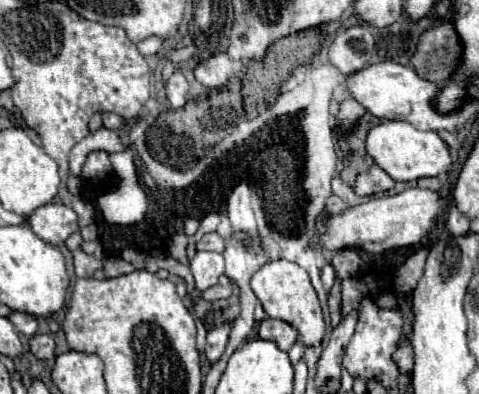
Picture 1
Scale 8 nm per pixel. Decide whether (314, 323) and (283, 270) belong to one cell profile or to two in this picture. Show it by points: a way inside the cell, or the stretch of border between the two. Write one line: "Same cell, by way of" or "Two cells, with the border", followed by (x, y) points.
Same cell, by way of (313, 323), (298, 296), (294, 270)

